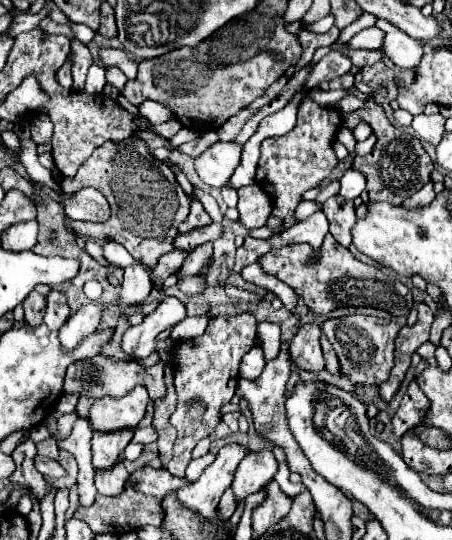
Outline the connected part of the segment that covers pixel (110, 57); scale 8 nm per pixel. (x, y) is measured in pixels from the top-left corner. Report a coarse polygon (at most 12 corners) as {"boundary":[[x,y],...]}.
{"boundary":[[101,50],[107,66],[121,68],[129,80],[137,72],[135,62],[123,50]]}

